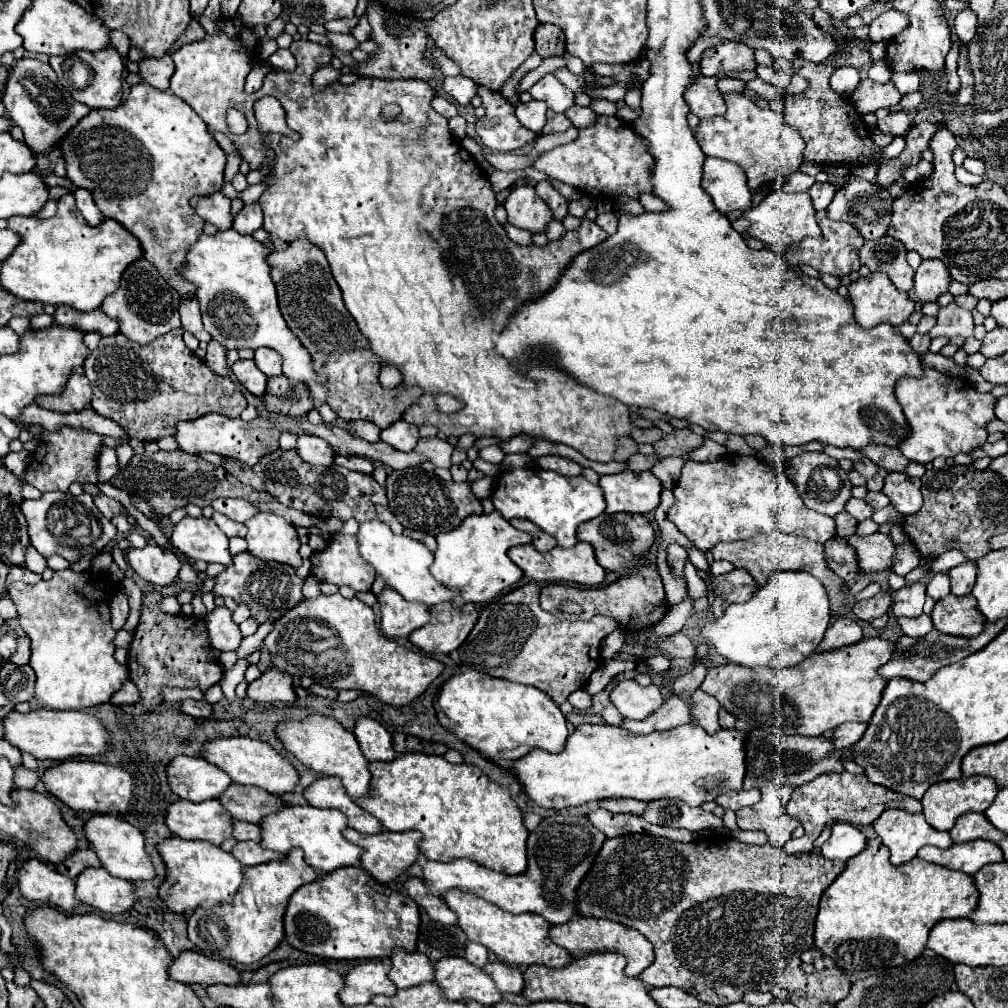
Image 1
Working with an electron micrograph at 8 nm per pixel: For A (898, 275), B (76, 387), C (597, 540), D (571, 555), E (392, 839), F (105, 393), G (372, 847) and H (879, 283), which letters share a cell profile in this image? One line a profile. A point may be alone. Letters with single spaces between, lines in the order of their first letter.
A
B
C
D
E G
F
H

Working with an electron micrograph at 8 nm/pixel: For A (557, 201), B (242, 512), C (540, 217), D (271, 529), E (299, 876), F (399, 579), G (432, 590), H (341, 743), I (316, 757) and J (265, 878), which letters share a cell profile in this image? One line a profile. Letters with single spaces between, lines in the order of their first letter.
A
B
C
D
E J
F G
H I

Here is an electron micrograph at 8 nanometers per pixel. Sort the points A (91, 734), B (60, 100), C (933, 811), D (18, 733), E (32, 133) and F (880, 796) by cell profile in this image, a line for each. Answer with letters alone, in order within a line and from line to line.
A D
B E
C
F

